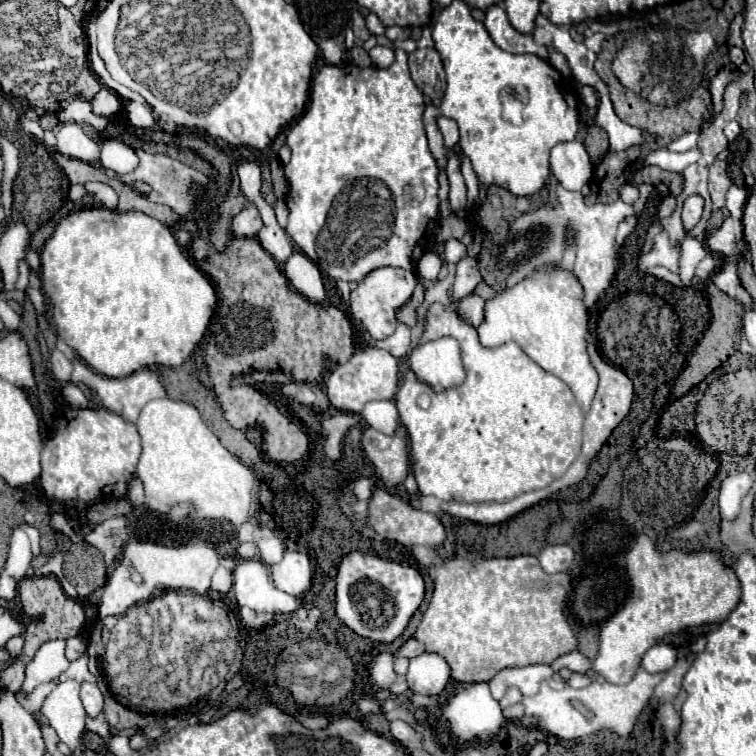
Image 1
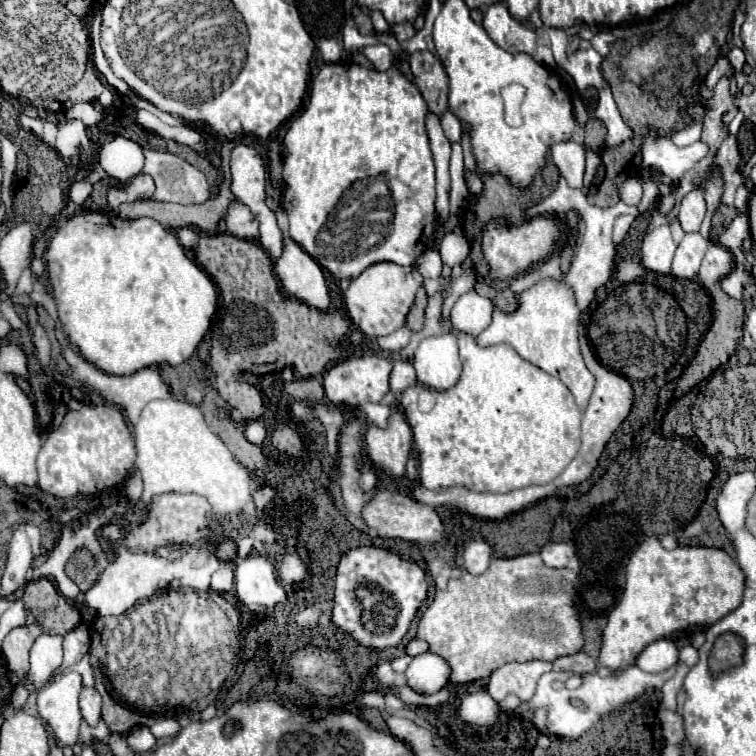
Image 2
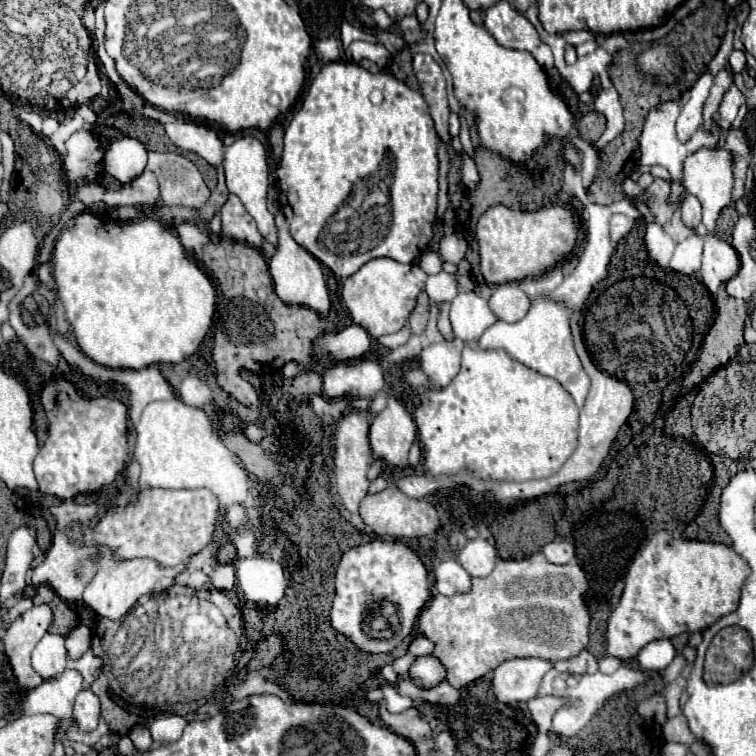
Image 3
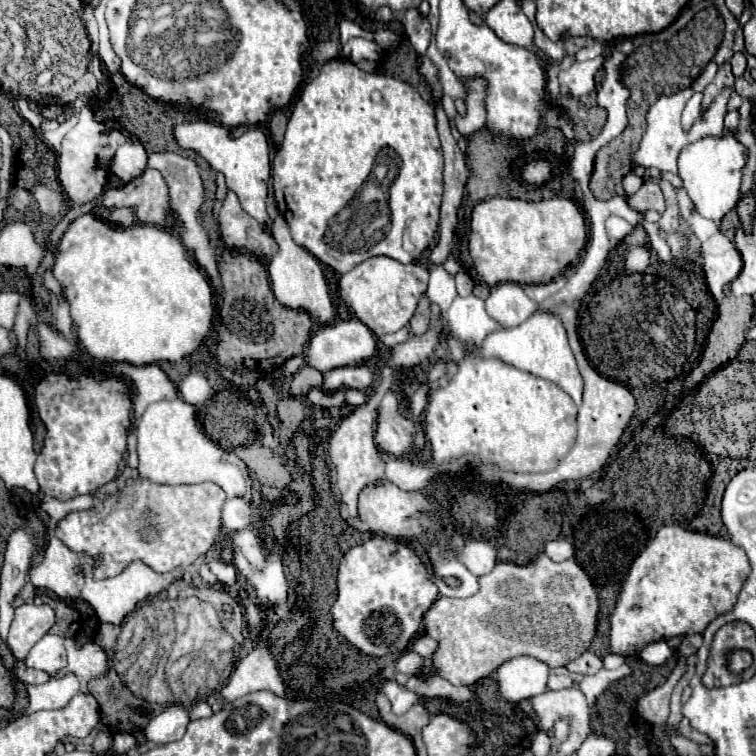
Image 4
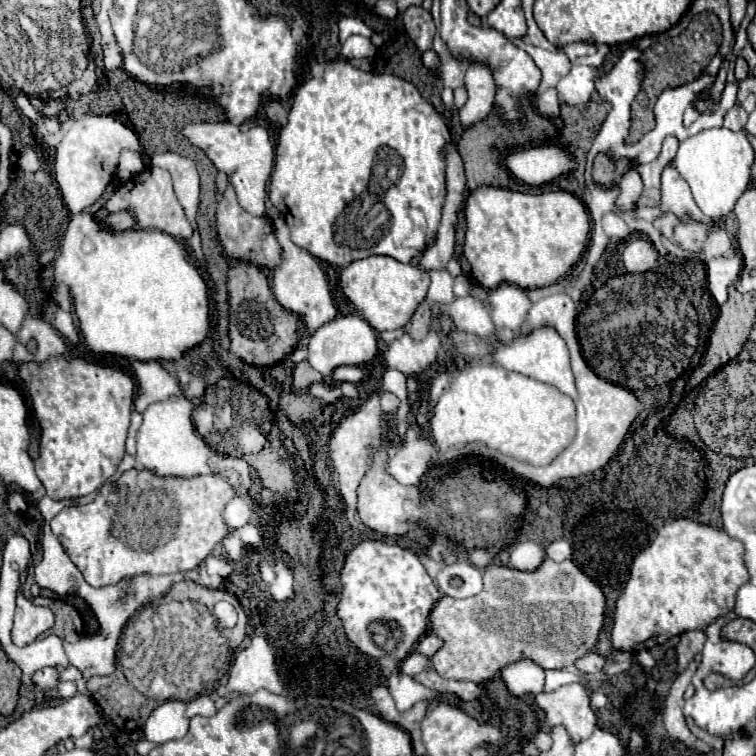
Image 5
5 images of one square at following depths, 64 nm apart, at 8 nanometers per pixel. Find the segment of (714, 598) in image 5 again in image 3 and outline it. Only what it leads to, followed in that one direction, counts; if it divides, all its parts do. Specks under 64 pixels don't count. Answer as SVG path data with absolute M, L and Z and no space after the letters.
M668 530L656 532L636 554L618 606L606 628L606 654L632 660L652 640L682 632L702 632L740 604L740 588L748 578L748 564L724 544L674 538Z

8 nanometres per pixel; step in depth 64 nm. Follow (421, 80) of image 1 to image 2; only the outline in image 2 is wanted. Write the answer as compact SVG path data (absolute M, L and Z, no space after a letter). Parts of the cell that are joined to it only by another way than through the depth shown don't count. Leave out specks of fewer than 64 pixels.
M424 50L410 54L408 62L414 74L414 84L424 96L428 110L434 112L436 116L442 116L448 104L448 76L444 72L440 58Z

